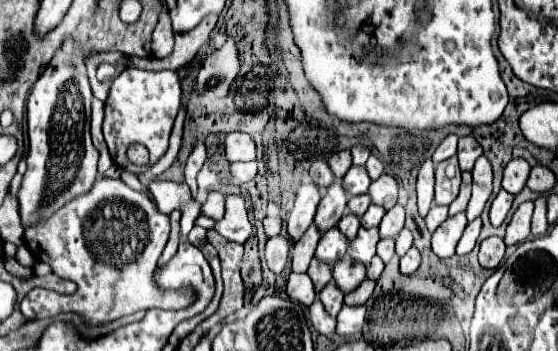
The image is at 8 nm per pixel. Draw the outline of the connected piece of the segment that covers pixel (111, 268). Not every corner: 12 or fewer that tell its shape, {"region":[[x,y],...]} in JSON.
{"region":[[121,179],[25,229],[37,261],[77,283],[33,289],[27,321],[95,327],[197,299],[153,279],[169,217]]}

